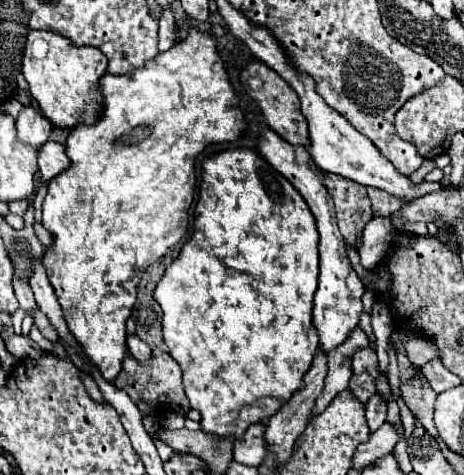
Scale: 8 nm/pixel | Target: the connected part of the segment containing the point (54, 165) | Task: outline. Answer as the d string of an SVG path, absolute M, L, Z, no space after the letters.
M46 142L40 148L38 168L40 168L42 180L50 182L54 176L58 176L68 166L70 166L70 158L66 156L66 150L64 150L62 144L58 144L58 142Z

